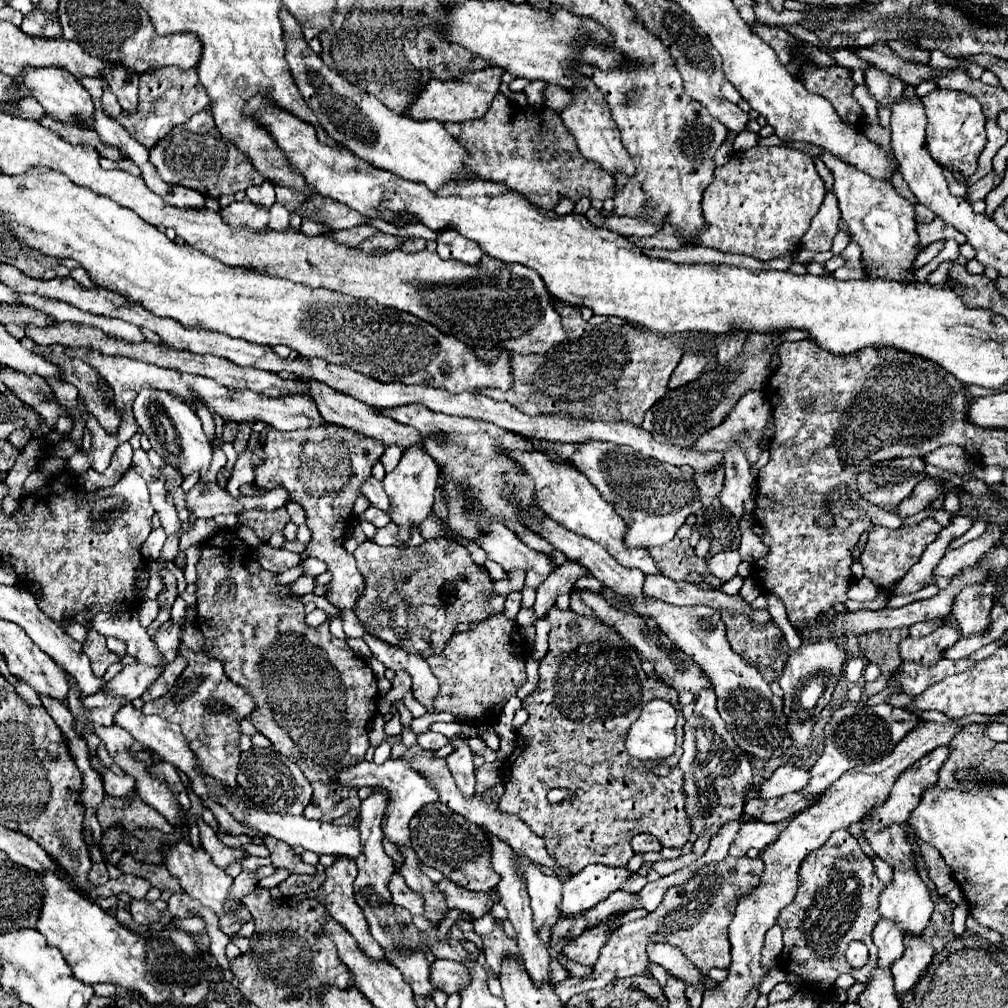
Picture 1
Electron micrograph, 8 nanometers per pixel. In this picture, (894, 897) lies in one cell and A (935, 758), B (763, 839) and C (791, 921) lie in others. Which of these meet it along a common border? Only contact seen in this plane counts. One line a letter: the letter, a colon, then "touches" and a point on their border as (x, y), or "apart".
A: apart
B: apart
C: touches (878, 901)

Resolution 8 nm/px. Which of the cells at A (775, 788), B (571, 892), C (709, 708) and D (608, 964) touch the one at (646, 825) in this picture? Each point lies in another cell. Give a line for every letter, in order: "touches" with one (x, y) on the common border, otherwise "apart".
A: apart
B: touches (596, 863)
C: touches (684, 791)
D: apart

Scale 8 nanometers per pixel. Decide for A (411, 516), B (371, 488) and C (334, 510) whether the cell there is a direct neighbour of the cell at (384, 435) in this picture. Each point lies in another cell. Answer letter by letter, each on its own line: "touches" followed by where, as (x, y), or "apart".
A: touches (411, 445)
B: apart
C: touches (357, 431)

